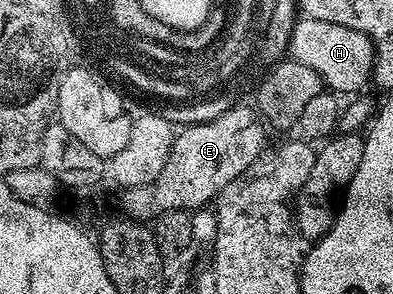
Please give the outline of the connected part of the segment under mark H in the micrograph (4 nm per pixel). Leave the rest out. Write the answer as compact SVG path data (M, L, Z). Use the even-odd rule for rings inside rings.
M299 18L295 29L289 32L290 59L309 66L321 74L323 83L332 92L359 94L366 84L372 83L375 74L375 43L361 30L349 30L349 26L337 26L317 18Z

